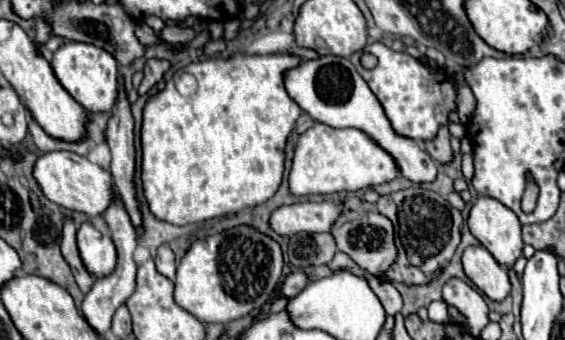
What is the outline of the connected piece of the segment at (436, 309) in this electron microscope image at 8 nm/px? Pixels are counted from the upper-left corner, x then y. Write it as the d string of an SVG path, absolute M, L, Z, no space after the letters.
M444 300L433 301L427 307L428 317L435 323L449 323L449 311L447 303Z

